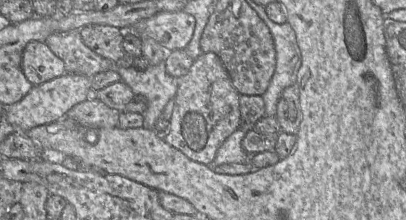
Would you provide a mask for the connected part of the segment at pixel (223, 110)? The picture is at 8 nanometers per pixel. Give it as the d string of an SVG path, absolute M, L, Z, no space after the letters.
M203 52L188 73L178 78L170 130L164 141L189 159L209 165L224 141L240 127L239 97L220 58L213 52Z

